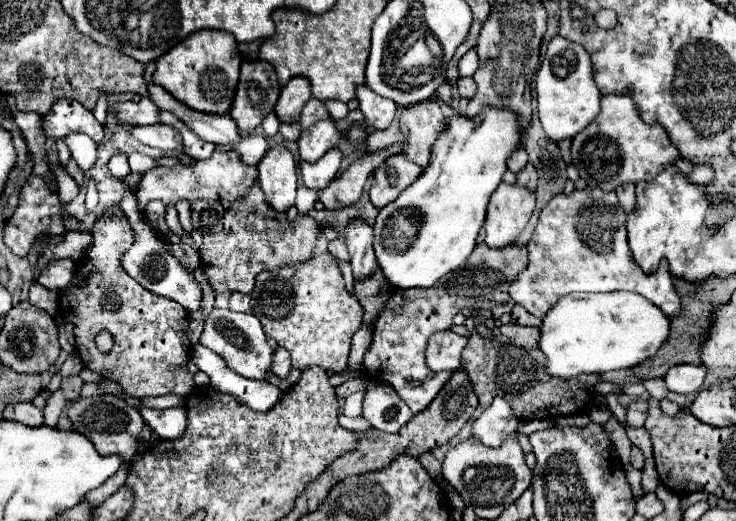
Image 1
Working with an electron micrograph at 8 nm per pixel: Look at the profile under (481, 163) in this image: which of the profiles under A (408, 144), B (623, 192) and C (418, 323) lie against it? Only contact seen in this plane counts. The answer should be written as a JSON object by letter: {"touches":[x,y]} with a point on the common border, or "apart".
{"A":{"touches":[432,145]},"B":"apart","C":{"touches":[425,287]}}

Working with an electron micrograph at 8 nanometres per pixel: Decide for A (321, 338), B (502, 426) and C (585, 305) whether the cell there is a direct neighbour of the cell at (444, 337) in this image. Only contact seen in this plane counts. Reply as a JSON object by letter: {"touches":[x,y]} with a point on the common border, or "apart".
{"A":"apart","B":"apart","C":"apart"}

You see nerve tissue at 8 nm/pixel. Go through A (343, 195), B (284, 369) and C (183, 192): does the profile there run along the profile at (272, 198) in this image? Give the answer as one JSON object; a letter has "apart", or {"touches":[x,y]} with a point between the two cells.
{"A":"apart","B":"apart","C":{"touches":[257,174]}}

